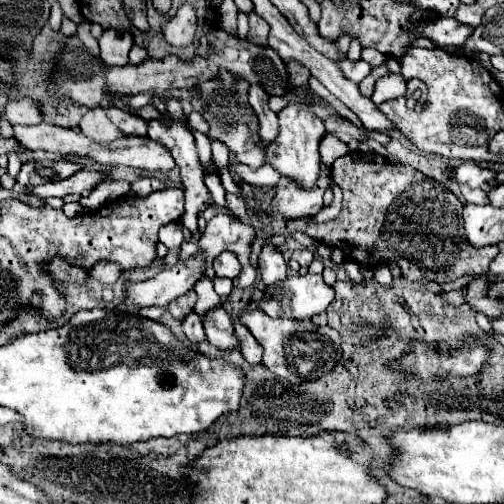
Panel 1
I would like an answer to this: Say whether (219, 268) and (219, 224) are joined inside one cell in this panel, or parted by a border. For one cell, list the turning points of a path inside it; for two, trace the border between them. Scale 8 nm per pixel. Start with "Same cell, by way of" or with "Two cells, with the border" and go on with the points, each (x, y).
Two cells, with the border (210, 267), (213, 260), (222, 251), (235, 253), (241, 263), (242, 270), (238, 277), (232, 280)

